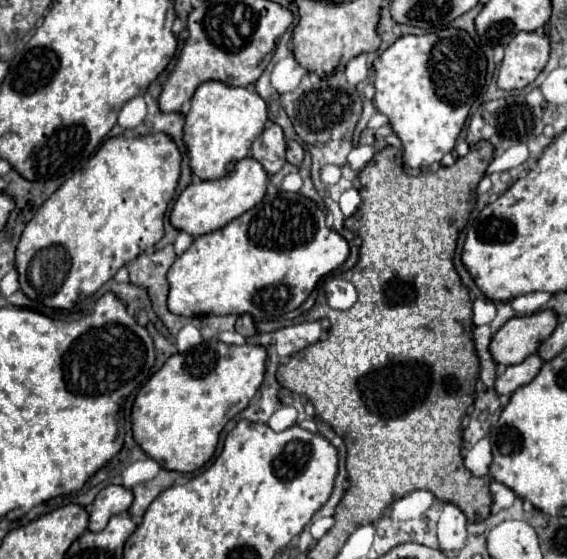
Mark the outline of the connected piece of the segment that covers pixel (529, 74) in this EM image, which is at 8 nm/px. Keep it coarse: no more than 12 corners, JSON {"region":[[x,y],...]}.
{"region":[[518,33],[500,63],[498,87],[524,89],[544,69],[544,33]]}

